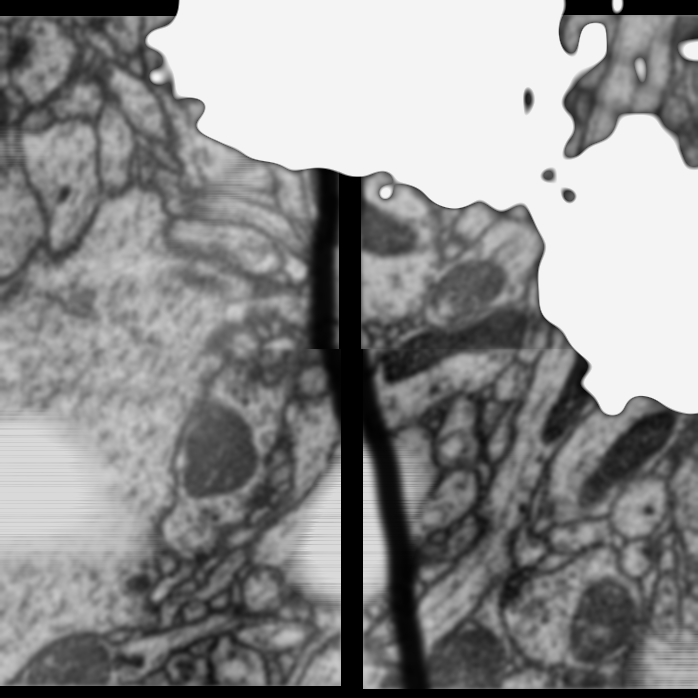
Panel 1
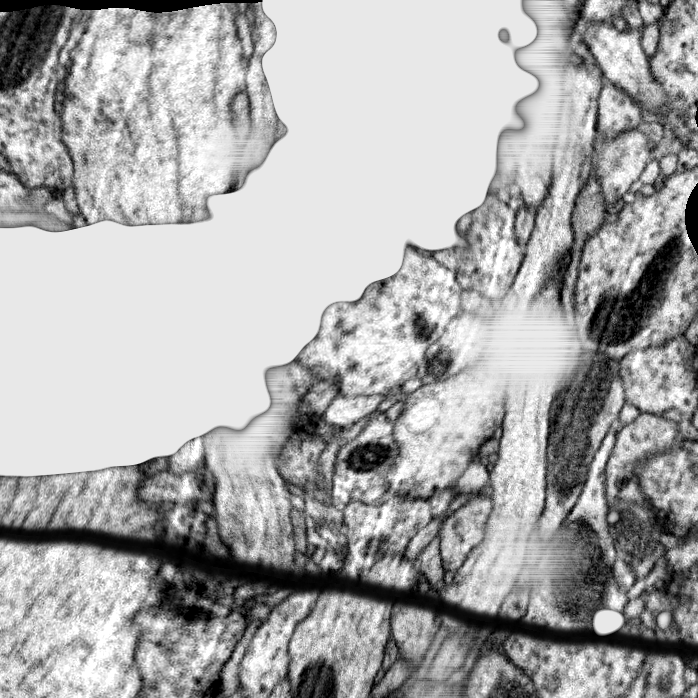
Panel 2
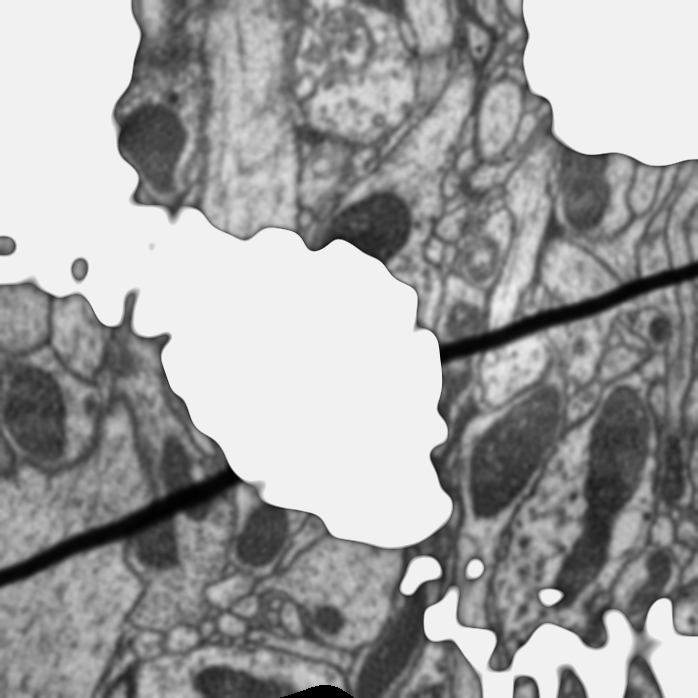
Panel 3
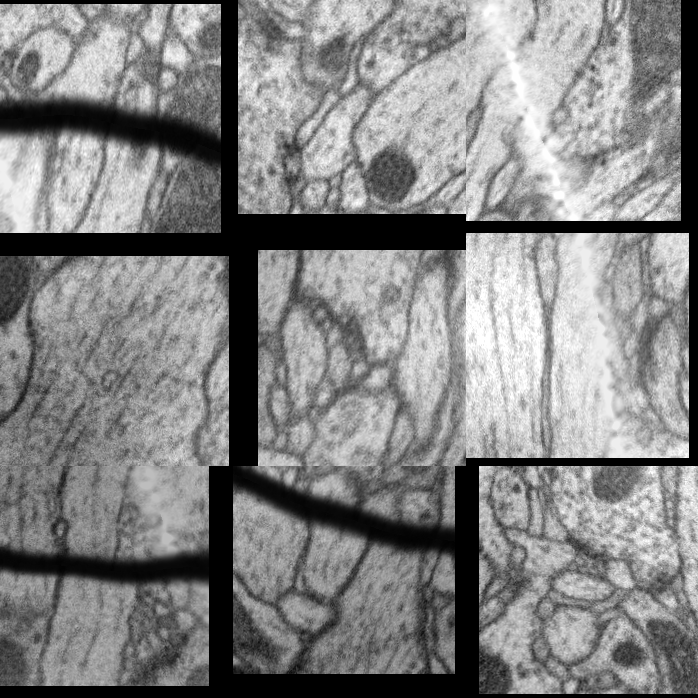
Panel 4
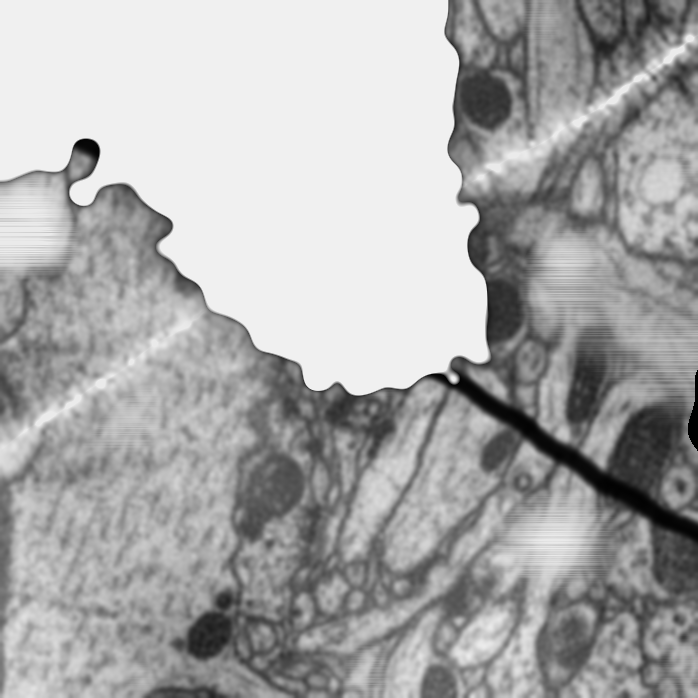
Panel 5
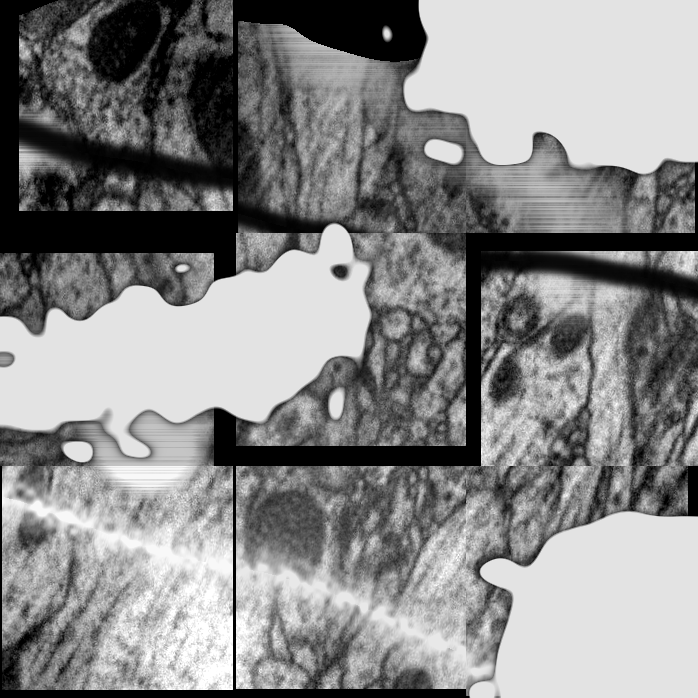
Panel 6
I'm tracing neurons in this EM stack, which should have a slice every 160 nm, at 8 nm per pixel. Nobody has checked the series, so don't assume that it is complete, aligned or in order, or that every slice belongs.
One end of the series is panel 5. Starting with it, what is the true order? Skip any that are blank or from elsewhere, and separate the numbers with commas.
5, 1, 6, 2, 4, 3

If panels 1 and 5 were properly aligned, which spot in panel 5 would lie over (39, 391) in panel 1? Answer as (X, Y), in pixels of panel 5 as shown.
(76, 465)

